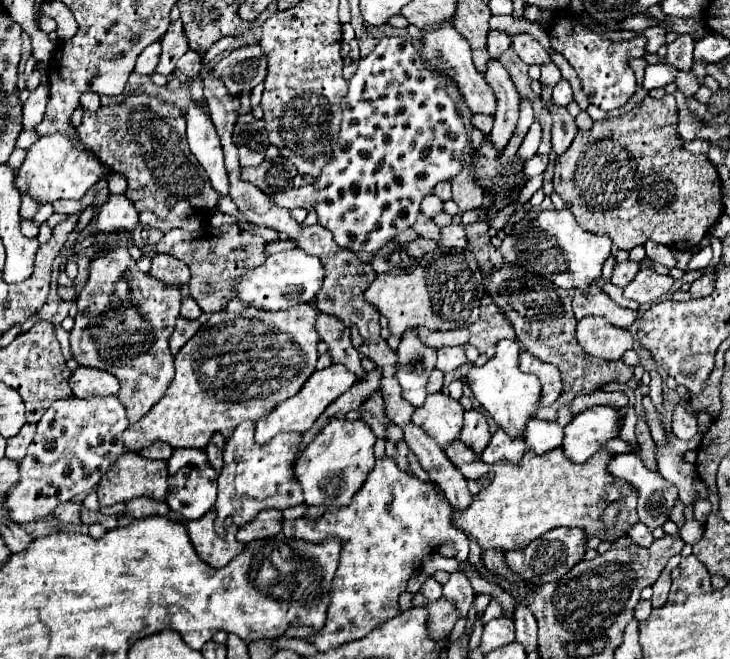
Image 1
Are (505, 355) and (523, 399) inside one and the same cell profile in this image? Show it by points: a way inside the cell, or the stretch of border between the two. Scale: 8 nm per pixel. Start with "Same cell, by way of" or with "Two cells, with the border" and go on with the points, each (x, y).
Same cell, by way of (513, 377)

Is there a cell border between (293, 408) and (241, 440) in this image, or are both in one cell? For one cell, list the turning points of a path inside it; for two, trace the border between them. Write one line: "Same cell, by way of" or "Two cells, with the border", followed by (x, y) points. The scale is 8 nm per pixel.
Two cells, with the border (256, 421), (255, 440), (256, 443), (259, 444), (269, 443), (276, 435), (279, 435), (280, 433), (298, 432), (303, 434)

